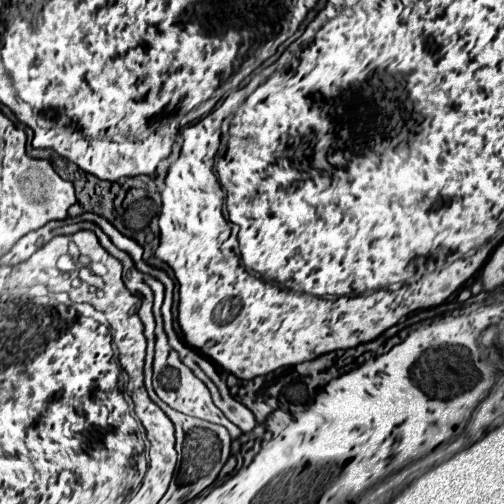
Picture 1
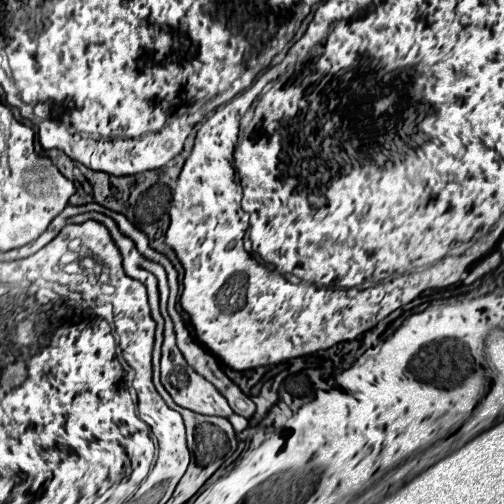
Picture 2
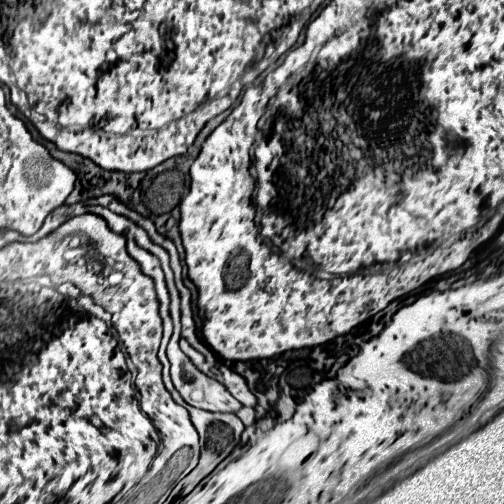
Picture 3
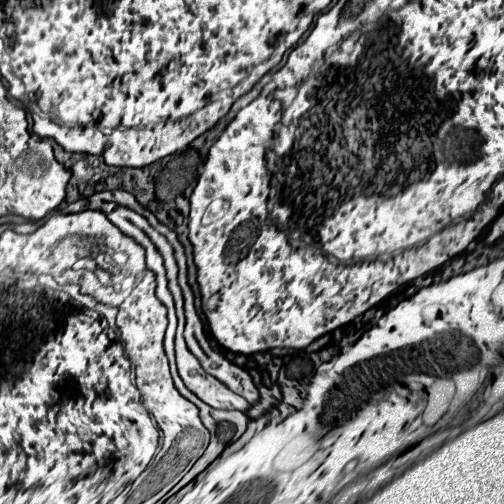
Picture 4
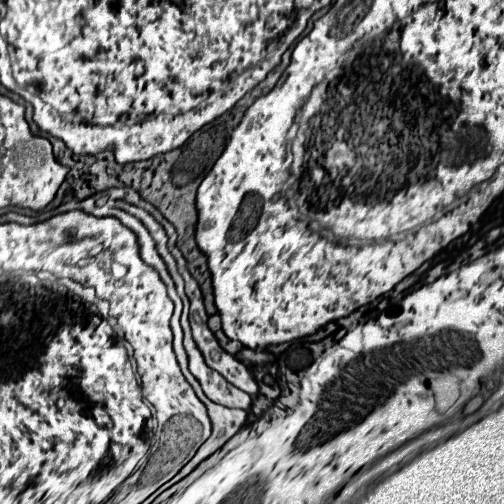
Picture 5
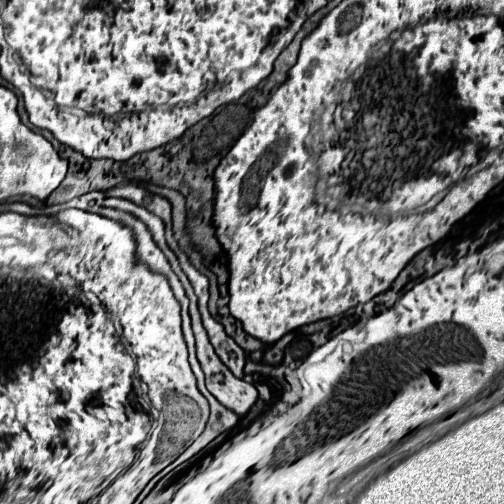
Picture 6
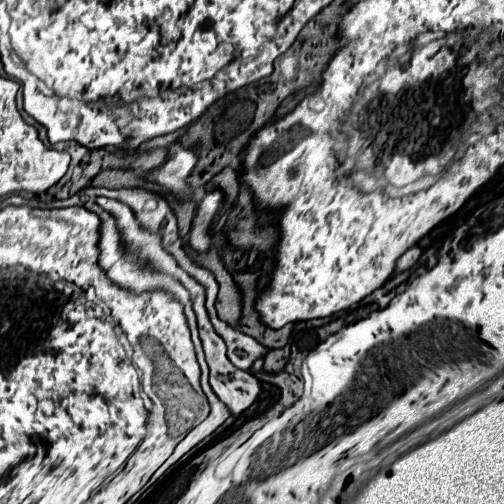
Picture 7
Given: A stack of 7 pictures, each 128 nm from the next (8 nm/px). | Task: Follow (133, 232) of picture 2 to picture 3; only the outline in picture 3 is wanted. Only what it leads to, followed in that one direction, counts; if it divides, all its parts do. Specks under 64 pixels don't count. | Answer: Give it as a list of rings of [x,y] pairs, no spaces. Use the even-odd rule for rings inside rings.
[[[106,210],[106,216],[104,216],[110,224],[112,224],[112,230],[116,230],[116,232],[120,232],[120,234],[128,234],[128,230],[126,230],[126,218],[122,218],[122,216],[118,216],[118,214],[112,214],[112,212],[108,212]]]

